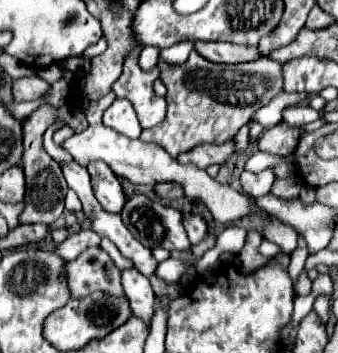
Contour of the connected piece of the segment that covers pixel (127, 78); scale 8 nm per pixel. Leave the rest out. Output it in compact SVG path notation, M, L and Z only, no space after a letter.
M134 50L126 58L124 72L112 90L116 92L116 98L126 98L134 104L142 128L154 128L166 116L166 100L150 92L154 80L158 78L158 70L154 68L150 72L142 72L138 68L138 54L140 50Z

